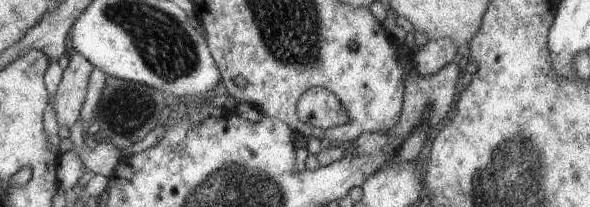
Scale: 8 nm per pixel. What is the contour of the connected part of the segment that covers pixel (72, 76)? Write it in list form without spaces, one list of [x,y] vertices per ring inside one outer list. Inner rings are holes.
[[[77,52],[73,54],[72,57],[63,60],[63,73],[58,89],[49,97],[58,127],[65,126],[67,129],[78,120],[78,113],[86,94],[86,83],[93,69],[84,55]]]

